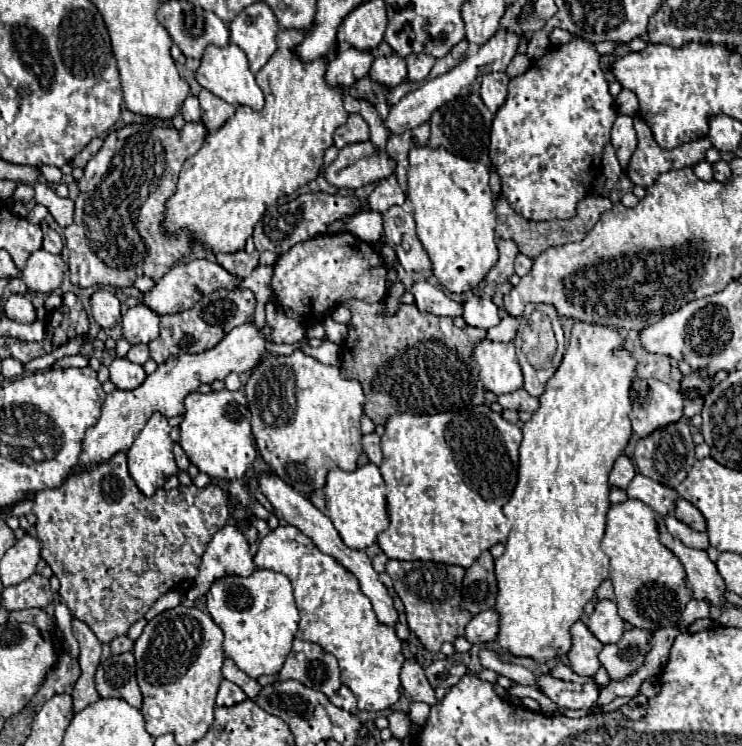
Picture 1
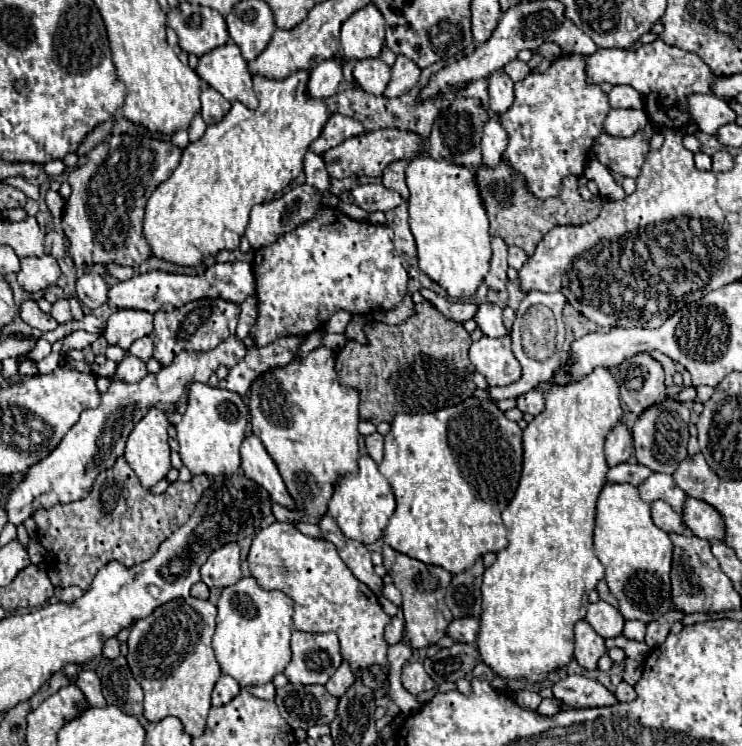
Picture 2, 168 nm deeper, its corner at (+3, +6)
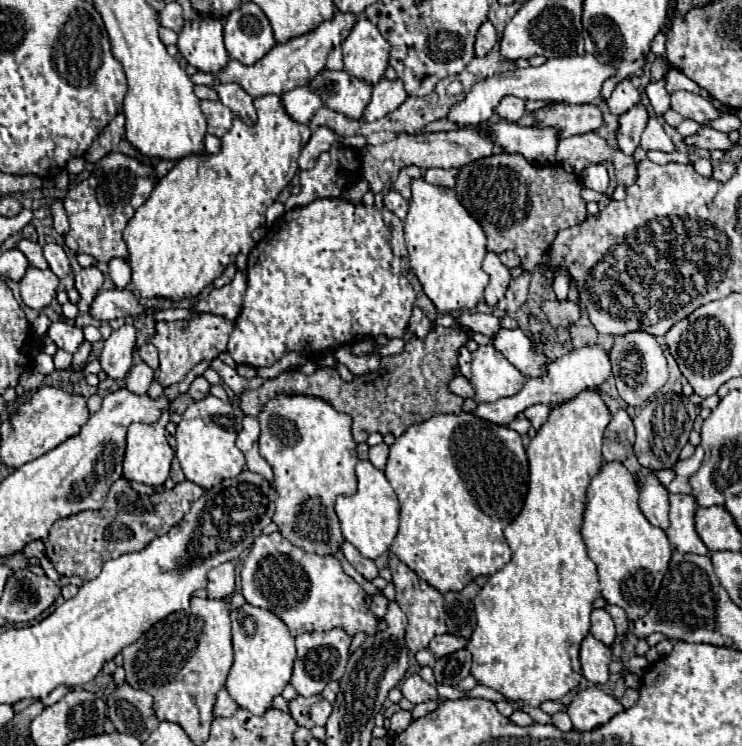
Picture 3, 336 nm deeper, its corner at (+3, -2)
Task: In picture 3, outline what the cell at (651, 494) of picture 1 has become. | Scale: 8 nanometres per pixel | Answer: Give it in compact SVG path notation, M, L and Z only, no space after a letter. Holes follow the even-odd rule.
M670 493L670 527L666 535L674 549L682 553L698 553L706 555L708 547L702 543L694 529L694 511L696 501L692 495L674 495Z

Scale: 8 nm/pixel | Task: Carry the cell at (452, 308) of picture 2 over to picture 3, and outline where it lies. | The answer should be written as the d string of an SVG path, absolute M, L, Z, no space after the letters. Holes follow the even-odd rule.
M470 311L470 313L462 313L456 317L458 325L470 329L470 331L480 331L488 337L494 335L494 331L500 329L500 319L488 313L478 313L478 311Z

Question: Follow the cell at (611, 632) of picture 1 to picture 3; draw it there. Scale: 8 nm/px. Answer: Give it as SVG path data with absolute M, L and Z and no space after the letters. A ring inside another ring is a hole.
M594 609L592 611L592 627L590 627L590 633L598 641L602 641L604 645L614 643L614 639L616 639L614 621L612 621L612 617L604 609Z

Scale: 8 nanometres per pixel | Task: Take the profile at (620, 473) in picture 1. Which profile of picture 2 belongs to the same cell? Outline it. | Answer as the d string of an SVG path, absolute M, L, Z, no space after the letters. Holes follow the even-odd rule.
M620 421L616 423L608 437L606 437L606 443L604 443L604 453L606 453L606 461L610 467L618 465L618 463L624 463L630 459L630 455L634 453L634 447L632 447L632 435L628 431L628 427Z

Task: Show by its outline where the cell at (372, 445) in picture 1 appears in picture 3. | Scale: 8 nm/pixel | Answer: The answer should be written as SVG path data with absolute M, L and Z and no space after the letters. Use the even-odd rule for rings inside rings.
M380 443L380 445L374 445L370 447L370 463L376 467L376 469L384 469L386 465L386 459L388 459L388 445L386 443Z

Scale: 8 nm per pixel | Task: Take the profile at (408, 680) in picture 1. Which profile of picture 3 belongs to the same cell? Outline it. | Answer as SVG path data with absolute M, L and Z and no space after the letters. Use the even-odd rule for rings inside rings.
M408 675L402 683L400 683L400 691L402 695L410 701L410 703L424 703L424 701L430 701L430 699L436 699L438 697L438 691L434 685L426 683L420 675Z

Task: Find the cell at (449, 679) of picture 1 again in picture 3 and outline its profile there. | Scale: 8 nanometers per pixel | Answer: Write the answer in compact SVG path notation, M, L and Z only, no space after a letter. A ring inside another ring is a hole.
M460 649L452 655L440 657L434 665L434 677L436 683L440 685L458 685L462 679L466 679L470 675L470 667L472 667L472 655L468 649Z

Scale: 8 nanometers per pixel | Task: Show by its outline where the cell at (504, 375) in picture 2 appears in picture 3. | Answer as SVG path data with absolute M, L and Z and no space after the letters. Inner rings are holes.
M480 345L472 353L470 383L476 389L474 401L490 403L516 395L524 387L526 377L492 345Z

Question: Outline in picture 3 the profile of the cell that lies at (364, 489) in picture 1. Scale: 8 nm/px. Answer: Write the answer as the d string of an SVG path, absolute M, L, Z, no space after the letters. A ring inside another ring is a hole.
M358 461L356 477L358 493L336 499L336 515L340 519L344 539L350 541L364 557L376 559L390 549L390 543L398 533L400 503L384 473L378 471L370 461Z

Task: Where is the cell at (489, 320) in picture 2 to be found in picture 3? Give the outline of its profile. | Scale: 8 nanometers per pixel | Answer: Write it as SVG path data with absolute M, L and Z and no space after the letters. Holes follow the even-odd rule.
M498 329L492 343L522 375L538 377L544 373L546 357L534 351L532 341L522 329Z

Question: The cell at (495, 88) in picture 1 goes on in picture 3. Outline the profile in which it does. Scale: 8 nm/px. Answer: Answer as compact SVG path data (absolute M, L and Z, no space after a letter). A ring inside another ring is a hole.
M506 95L506 97L498 103L496 113L498 113L500 119L510 121L510 123L516 123L516 121L526 113L524 101L518 99L518 97L514 97L514 95Z

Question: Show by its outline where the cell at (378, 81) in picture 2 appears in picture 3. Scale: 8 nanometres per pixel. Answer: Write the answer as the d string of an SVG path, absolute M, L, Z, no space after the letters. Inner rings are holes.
M320 71L312 81L310 81L318 95L322 95L322 101L326 107L344 113L350 119L360 119L366 105L372 99L372 89L374 85L352 77L346 71Z

